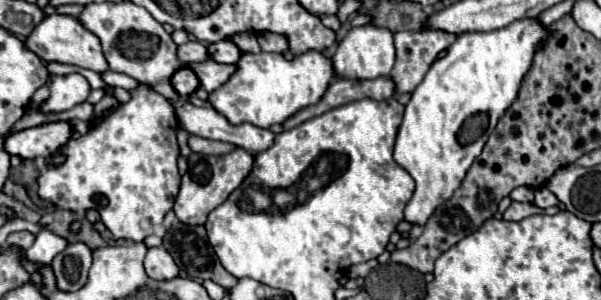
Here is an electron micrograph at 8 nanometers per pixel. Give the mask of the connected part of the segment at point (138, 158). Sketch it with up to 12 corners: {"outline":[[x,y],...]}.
{"outline":[[146,84],[46,166],[38,194],[142,242],[180,188]]}

